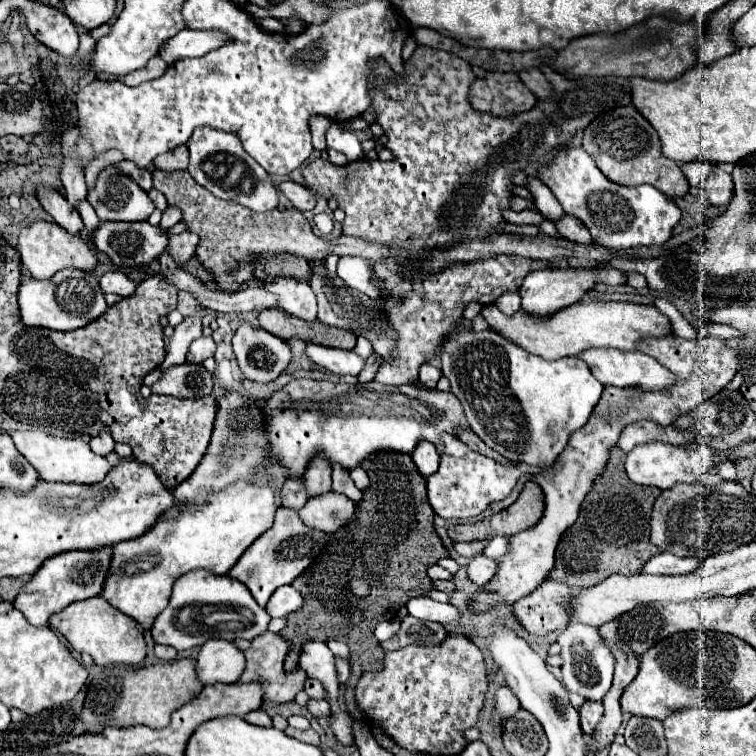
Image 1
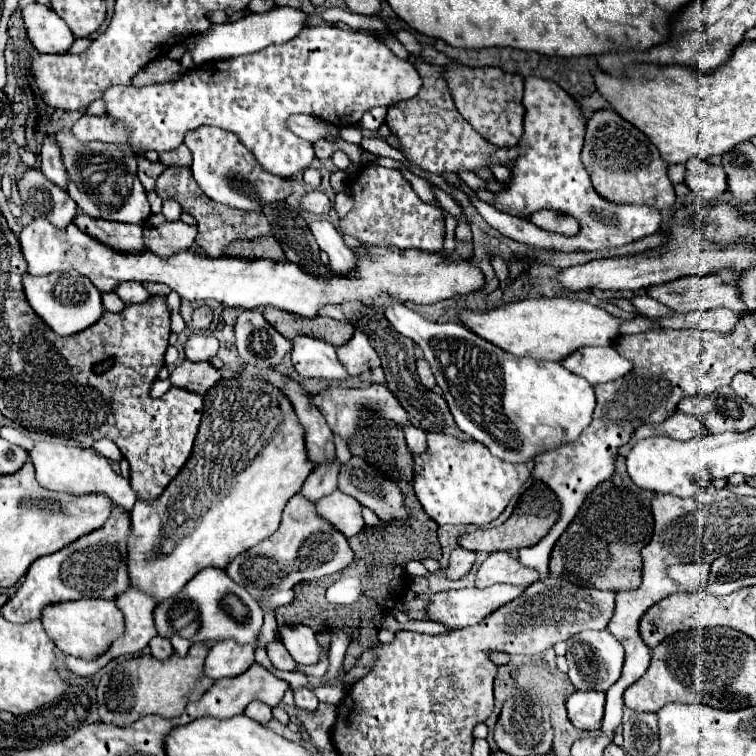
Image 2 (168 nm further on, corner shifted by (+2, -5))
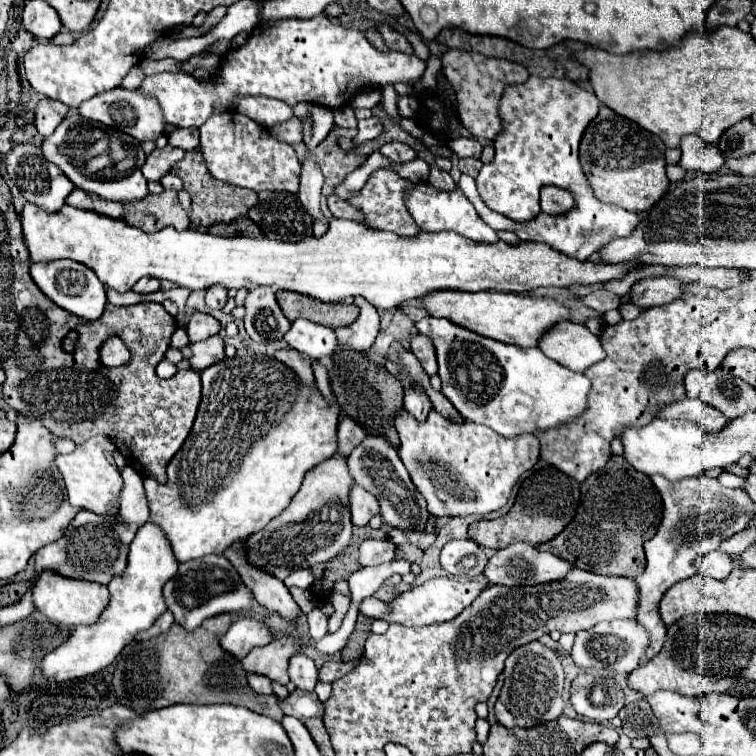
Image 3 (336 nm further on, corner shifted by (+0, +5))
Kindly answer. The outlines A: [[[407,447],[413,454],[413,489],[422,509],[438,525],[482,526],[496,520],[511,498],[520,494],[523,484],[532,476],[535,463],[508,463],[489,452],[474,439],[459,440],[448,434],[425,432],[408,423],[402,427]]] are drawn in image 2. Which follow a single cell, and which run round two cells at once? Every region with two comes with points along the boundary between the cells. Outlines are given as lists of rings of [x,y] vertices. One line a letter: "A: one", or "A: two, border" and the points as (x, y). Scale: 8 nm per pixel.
A: two, border (427, 433), (425, 450), (413, 455)

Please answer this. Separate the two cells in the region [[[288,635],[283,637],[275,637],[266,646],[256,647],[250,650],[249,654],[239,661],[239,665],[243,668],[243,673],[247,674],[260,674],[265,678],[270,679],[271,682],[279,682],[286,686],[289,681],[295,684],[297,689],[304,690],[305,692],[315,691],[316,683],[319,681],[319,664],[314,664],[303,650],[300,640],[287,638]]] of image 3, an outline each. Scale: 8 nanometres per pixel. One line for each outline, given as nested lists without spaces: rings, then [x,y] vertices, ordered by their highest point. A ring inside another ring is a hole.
[[[275,637],[266,646],[256,647],[239,661],[243,673],[260,674],[271,682],[279,682],[286,686],[289,682],[289,661],[291,655],[303,650],[300,640],[283,637]]]
[[[301,650],[290,657],[289,681],[295,684],[297,689],[305,692],[315,691],[316,683],[319,681],[319,664],[314,664]]]

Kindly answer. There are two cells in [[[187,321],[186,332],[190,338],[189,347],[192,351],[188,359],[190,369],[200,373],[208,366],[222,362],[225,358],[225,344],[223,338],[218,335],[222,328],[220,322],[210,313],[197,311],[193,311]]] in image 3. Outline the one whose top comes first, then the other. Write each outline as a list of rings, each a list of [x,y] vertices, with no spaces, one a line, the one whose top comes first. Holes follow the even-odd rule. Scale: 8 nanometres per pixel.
[[[193,311],[187,321],[186,332],[190,343],[205,341],[218,335],[222,328],[220,322],[210,313]]]
[[[215,335],[205,341],[190,343],[189,347],[192,351],[192,355],[188,359],[190,369],[200,373],[208,366],[222,362],[225,358],[225,344],[222,339],[221,336]]]

